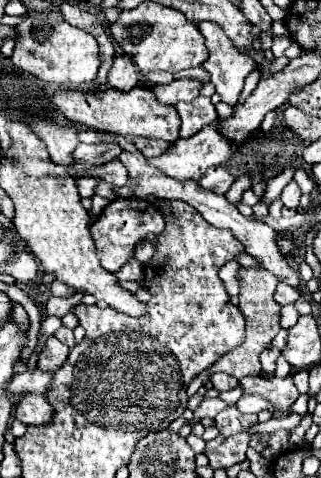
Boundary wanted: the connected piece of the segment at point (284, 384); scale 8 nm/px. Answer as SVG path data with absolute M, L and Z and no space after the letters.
M261 375L243 377L239 383L245 389L245 393L257 393L257 395L263 395L265 399L269 399L281 415L285 415L289 411L289 407L295 403L295 399L299 397L299 391L293 385L291 375L287 375L285 379L277 379L277 377L267 379Z

